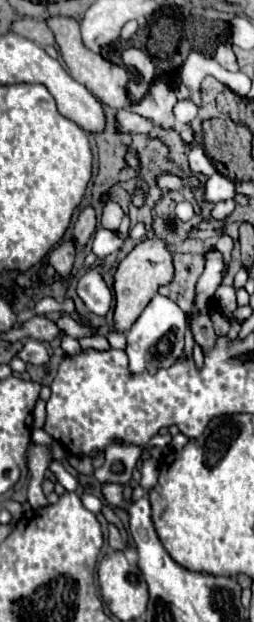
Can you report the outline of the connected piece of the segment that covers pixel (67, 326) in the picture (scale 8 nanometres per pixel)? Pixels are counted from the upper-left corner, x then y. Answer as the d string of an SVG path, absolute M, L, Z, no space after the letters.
M67 315L59 317L55 323L57 323L57 327L59 327L61 333L65 333L65 335L69 335L69 337L73 337L73 339L79 339L79 337L83 337L83 335L91 335L91 329L89 329L89 327L79 325L77 321L73 321L73 319L67 317Z

